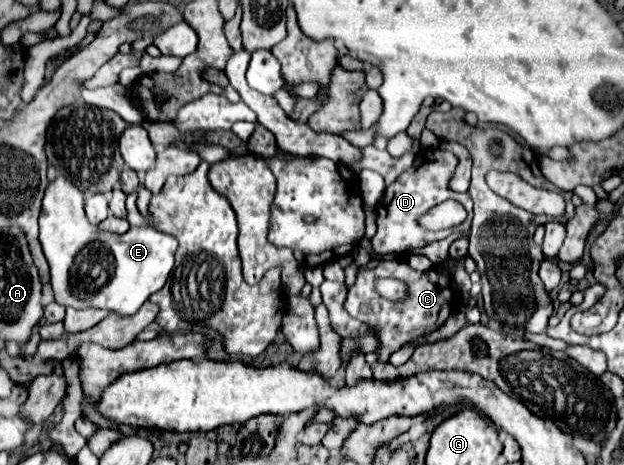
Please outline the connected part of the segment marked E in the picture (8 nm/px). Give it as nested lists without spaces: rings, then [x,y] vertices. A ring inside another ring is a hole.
[[[56,176],[46,188],[40,212],[40,244],[50,264],[50,284],[60,306],[108,308],[130,316],[158,290],[164,288],[174,266],[178,242],[150,226],[130,228],[126,234],[104,232],[92,226],[84,214],[84,194],[68,178]],[[112,260],[112,272],[108,272]]]

